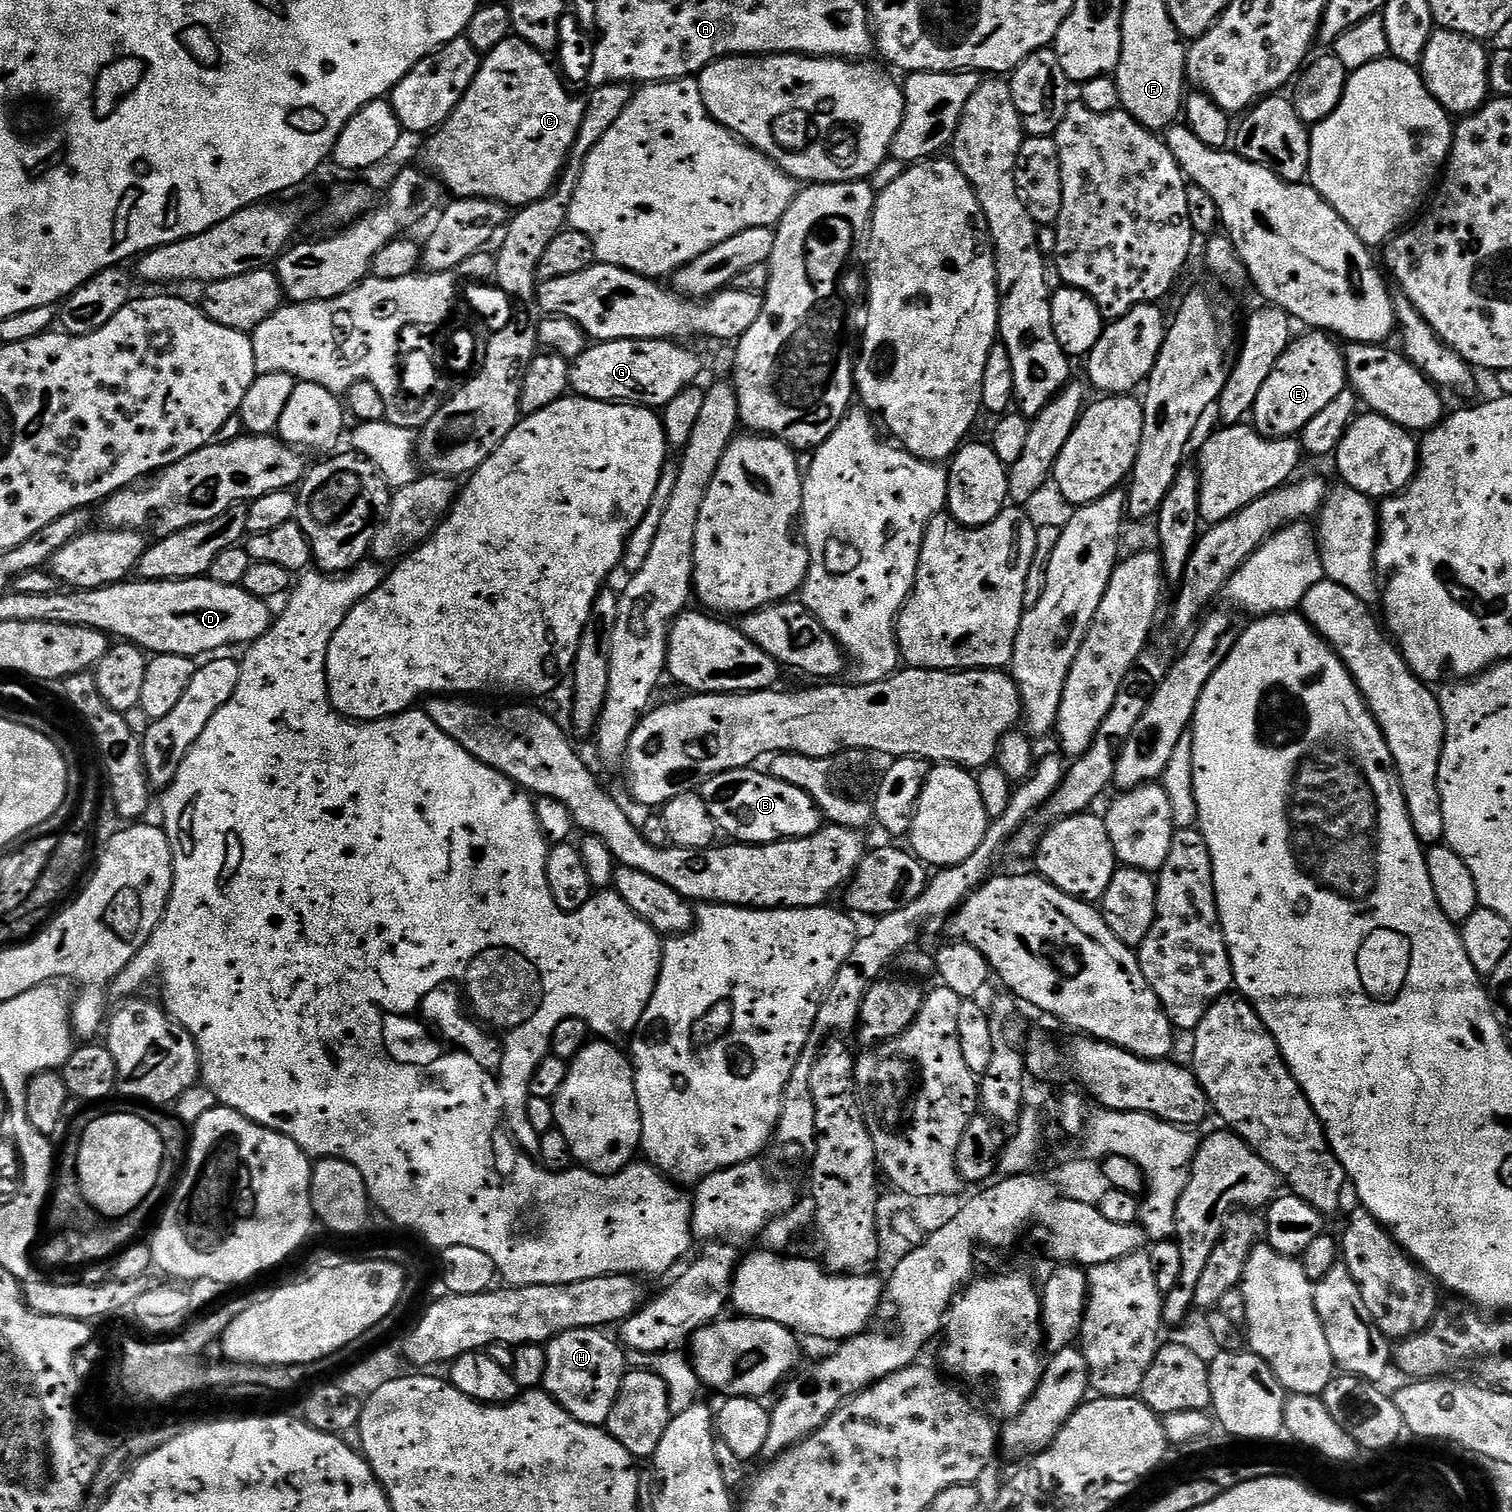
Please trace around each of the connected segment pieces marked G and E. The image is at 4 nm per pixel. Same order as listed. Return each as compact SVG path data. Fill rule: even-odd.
M606 340L593 343L582 355L574 361L571 361L572 378L570 388L575 395L585 396L587 400L606 400L609 402L619 402L622 404L639 404L642 408L651 408L653 410L663 410L672 399L676 398L684 388L692 386L698 372L701 370L702 361L695 356L688 348L679 348L679 343L671 340Z
M1312 330L1307 334L1309 336L1304 336L1301 340L1300 337L1293 339L1278 358L1276 369L1272 371L1270 378L1266 378L1266 386L1258 390L1251 419L1256 431L1262 436L1295 437L1346 390L1350 368L1346 363L1345 349L1339 348L1336 345L1339 343L1323 331Z

